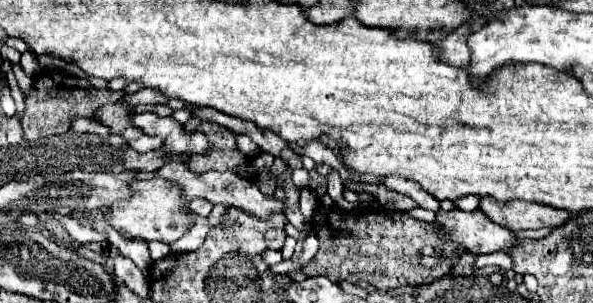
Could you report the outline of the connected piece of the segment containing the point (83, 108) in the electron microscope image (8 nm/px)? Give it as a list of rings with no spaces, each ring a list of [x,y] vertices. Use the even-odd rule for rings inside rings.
[[[52,70],[52,72],[40,72],[34,76],[30,94],[24,98],[26,100],[26,110],[22,116],[22,130],[24,130],[24,140],[28,142],[36,142],[40,138],[48,138],[48,136],[60,136],[62,130],[68,130],[72,120],[78,116],[84,118],[92,118],[92,114],[106,102],[118,102],[122,96],[126,96],[124,92],[112,92],[112,90],[98,90],[94,88],[88,80],[84,78],[76,78],[70,76],[66,72],[60,70]]]

